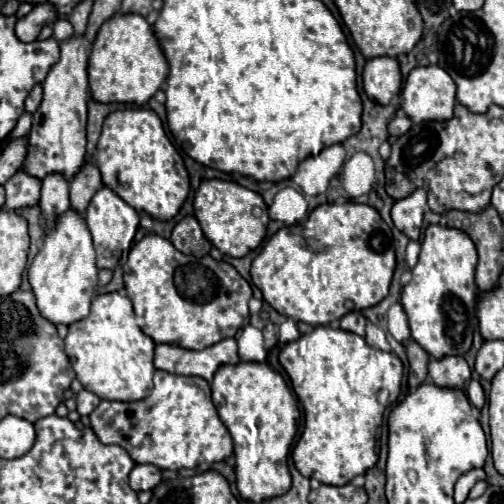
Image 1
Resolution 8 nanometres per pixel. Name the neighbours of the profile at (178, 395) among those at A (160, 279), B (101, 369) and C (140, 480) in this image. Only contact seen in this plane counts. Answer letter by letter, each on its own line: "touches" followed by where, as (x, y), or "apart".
A: apart
B: touches (134, 400)
C: touches (149, 463)

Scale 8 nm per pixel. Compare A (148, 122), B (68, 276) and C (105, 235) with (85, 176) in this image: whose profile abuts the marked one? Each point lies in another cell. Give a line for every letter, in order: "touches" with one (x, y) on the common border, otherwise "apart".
A: touches (99, 172)
B: touches (77, 211)
C: touches (91, 199)

